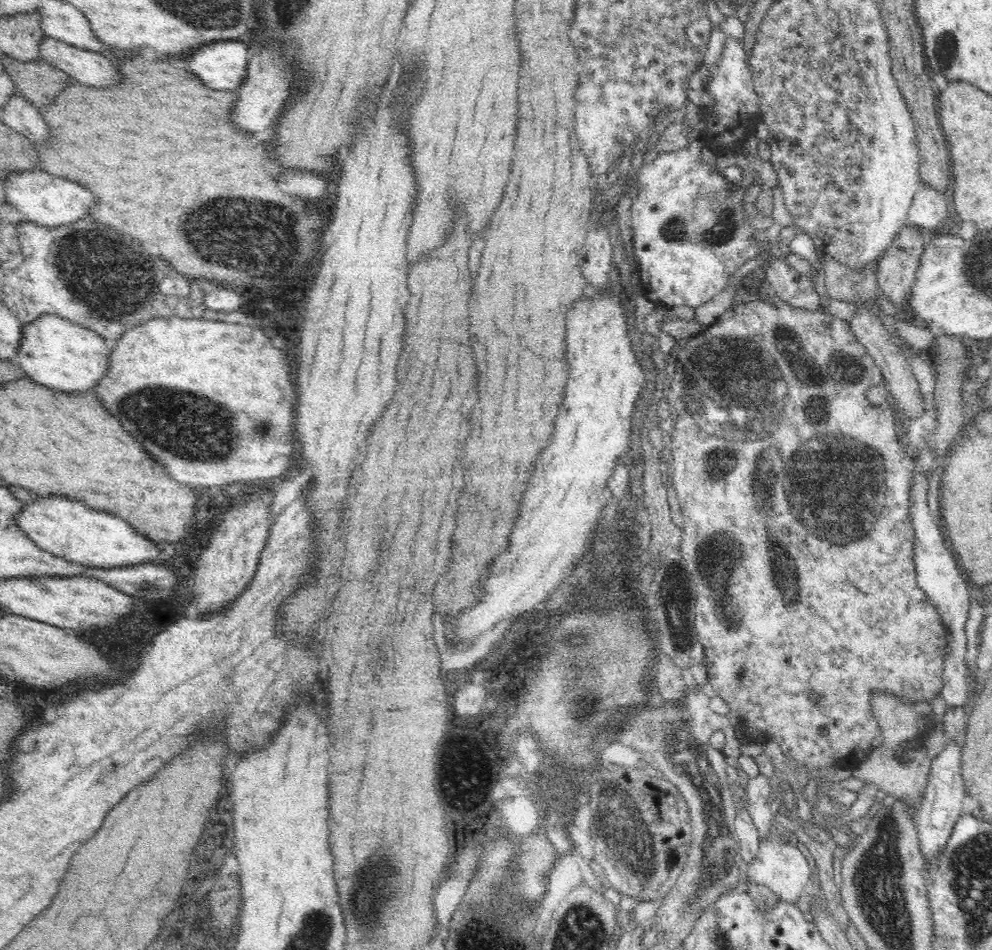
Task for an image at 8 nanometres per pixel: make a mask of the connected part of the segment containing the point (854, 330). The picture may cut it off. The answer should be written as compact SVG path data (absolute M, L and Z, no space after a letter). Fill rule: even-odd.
M855 304L855 307L857 311L847 321L847 329L860 341L860 344L880 367L882 376L888 385L886 388L889 391L890 401L895 403L900 410L903 410L910 420L918 420L924 413L924 400L922 393L920 393L918 381L916 381L903 351L894 343L894 338L886 331L876 315L872 315L868 308L863 305Z

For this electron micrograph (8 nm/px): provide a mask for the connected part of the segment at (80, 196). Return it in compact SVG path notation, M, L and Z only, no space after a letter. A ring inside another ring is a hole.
M40 170L8 174L3 180L6 200L25 216L25 220L44 227L72 224L88 214L96 198L82 186Z

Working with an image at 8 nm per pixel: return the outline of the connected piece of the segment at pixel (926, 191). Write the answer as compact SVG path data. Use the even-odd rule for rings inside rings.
M920 180L907 212L908 223L936 233L949 216L948 204L942 192Z

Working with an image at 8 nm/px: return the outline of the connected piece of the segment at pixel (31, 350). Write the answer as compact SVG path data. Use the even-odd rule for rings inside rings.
M43 314L32 322L23 323L21 341L17 348L16 361L28 377L44 386L56 391L72 393L74 391L94 390L104 376L109 365L110 347L98 334L79 324L70 322L58 315Z

